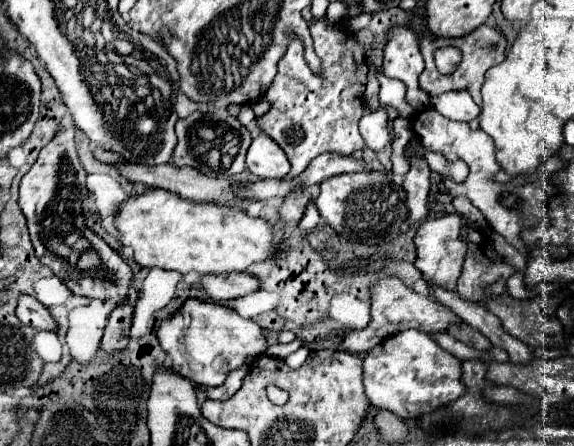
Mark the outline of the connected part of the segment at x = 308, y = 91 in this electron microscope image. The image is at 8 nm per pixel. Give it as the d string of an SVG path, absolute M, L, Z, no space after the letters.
M327 16L311 20L311 36L315 42L315 52L323 60L325 74L315 76L311 72L303 60L303 44L293 34L285 56L277 64L277 76L265 92L271 110L255 118L261 132L273 138L289 156L291 174L287 174L287 178L299 176L313 158L325 152L351 156L355 150L361 150L363 144L357 126L365 112L363 92L367 84L367 66L363 44L345 28L343 20L333 24Z

